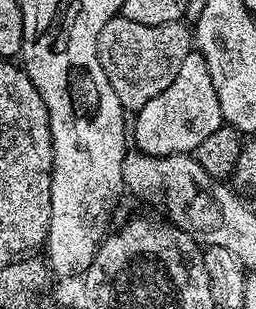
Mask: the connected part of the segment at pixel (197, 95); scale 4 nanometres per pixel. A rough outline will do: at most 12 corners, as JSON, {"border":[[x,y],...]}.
{"border":[[195,51],[174,83],[135,110],[130,137],[150,156],[195,154],[224,124]]}

